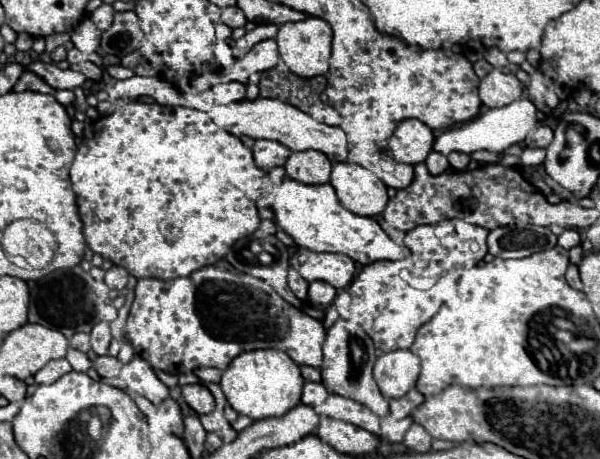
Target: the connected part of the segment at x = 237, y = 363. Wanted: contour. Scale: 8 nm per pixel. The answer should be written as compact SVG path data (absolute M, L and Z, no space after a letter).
M252 350L242 352L232 360L232 364L222 374L220 382L228 404L238 412L252 420L274 418L286 414L290 408L300 404L304 378L300 374L300 366L292 362L292 358L282 350Z

